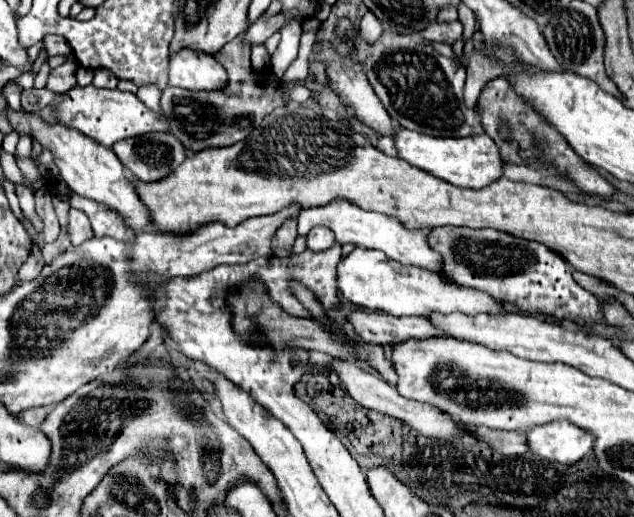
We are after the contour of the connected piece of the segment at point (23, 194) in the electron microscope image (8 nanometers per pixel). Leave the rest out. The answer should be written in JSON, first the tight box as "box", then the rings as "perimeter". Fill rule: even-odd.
{"box":[16,183,42,231],"perimeter":[[[18,183],[18,185],[16,185],[16,195],[18,195],[18,199],[20,199],[20,207],[22,207],[24,215],[32,221],[32,225],[36,227],[36,231],[40,231],[40,229],[42,229],[42,221],[38,219],[38,215],[36,215],[36,211],[34,211],[34,191],[30,191],[26,185]]]}

